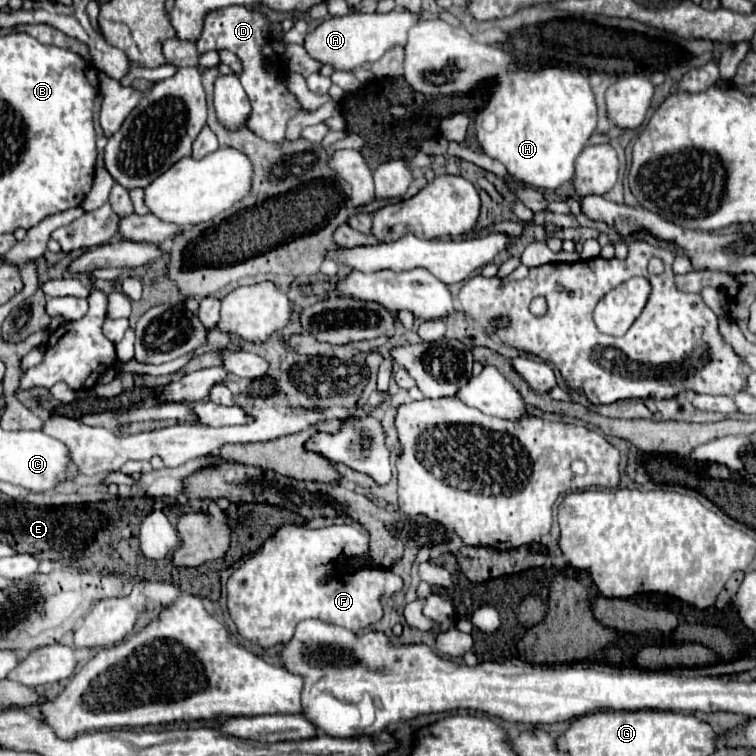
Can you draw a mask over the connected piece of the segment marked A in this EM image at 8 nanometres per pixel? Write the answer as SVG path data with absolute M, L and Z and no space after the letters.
M395 9L389 13L351 13L347 17L331 17L319 23L313 31L307 33L303 47L307 53L323 63L331 65L335 71L353 71L359 69L363 63L375 63L391 45L405 45L407 31L417 23L417 15Z

